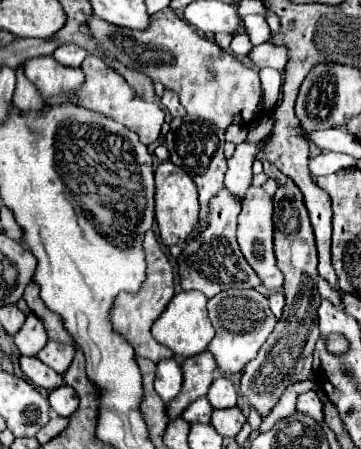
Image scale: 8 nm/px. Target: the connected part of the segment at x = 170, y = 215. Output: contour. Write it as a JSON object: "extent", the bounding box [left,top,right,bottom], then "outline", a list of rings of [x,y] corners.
{"extent":[155,162,199,248],"outline":[[[161,162],[155,170],[155,216],[157,216],[157,226],[161,232],[161,242],[165,246],[179,244],[181,248],[185,246],[185,240],[189,232],[197,224],[199,216],[199,202],[197,202],[197,186],[195,182],[175,164],[171,162]]]}

